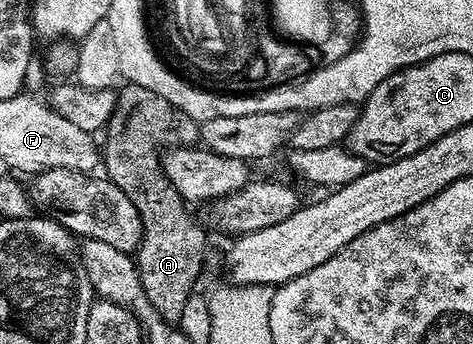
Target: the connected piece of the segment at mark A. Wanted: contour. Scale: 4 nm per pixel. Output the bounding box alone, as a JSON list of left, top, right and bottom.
[104,81,206,325]

